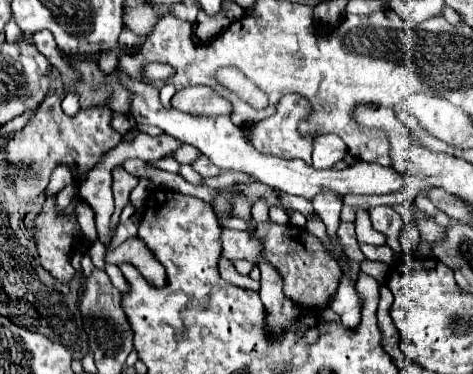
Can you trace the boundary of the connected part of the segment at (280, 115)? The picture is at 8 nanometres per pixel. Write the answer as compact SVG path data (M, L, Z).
M286 93L284 97L280 97L280 101L276 105L276 113L254 125L254 131L252 131L254 147L264 155L276 155L280 159L304 159L306 163L310 163L316 137L310 137L310 135L304 137L298 133L300 119L308 119L310 113L312 113L312 105L304 95Z

